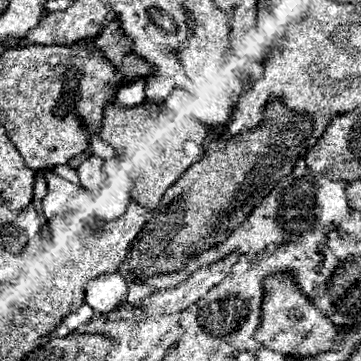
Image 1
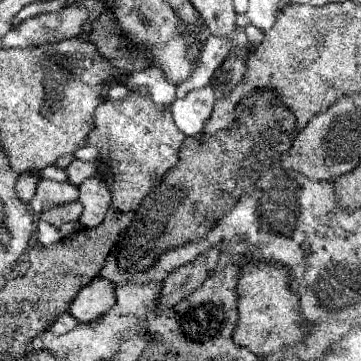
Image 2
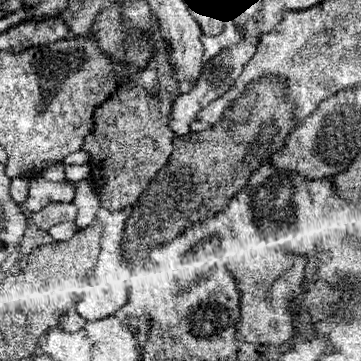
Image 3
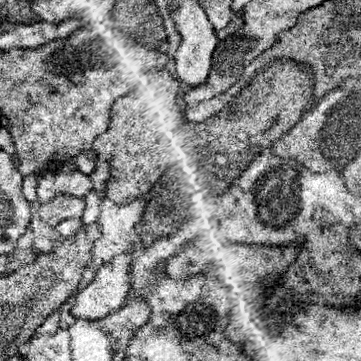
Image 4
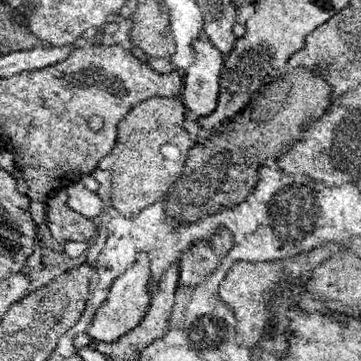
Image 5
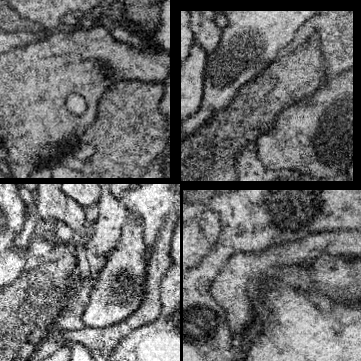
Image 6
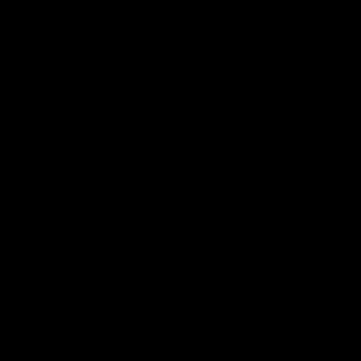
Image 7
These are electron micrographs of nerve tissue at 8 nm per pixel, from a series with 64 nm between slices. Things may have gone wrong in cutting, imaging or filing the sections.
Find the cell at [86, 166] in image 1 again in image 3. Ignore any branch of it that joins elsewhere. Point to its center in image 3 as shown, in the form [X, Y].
[75, 174]

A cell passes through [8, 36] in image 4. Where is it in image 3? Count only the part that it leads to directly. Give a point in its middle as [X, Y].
[25, 35]

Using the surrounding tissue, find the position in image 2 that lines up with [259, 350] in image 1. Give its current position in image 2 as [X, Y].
[242, 354]

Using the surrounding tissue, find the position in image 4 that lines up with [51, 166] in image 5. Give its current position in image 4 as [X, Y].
[46, 145]

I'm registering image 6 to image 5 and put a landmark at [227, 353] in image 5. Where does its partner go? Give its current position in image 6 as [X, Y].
[219, 346]

